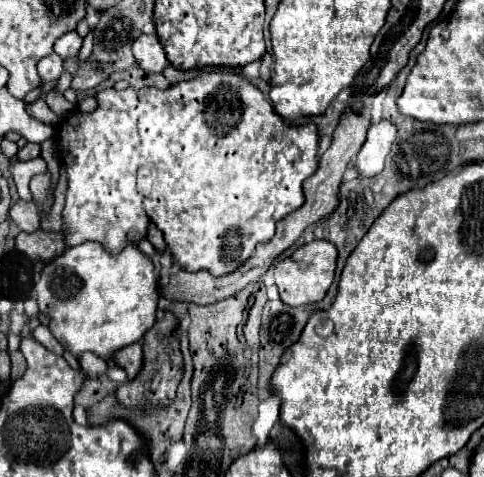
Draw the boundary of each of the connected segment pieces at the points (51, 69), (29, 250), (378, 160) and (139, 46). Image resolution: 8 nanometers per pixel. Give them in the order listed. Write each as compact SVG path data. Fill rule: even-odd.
M50 54L38 62L38 76L42 82L56 82L62 74L62 58L58 54Z
M36 230L32 234L20 232L16 236L16 250L24 252L30 258L38 258L42 262L52 260L54 256L62 254L66 248L64 232L52 232L52 230Z
M380 120L378 124L370 126L368 138L362 150L356 156L356 168L360 176L376 176L384 168L384 160L394 144L394 136L398 128L390 120Z
M140 34L132 46L132 52L138 66L148 72L162 72L168 66L164 46L156 34Z

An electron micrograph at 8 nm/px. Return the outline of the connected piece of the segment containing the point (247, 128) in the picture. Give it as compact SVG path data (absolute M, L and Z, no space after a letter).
M210 70L210 72L202 72L200 76L196 76L192 80L184 80L174 86L168 86L166 90L142 88L142 90L138 90L136 114L140 114L140 118L136 122L138 140L140 140L138 148L136 148L136 154L138 154L136 190L140 192L140 196L144 200L144 210L146 210L148 218L162 230L164 240L166 240L174 260L180 262L184 266L184 270L188 270L188 272L208 270L214 276L224 276L224 274L234 272L244 260L250 258L250 254L254 252L258 242L268 242L274 236L274 224L278 220L282 220L284 216L288 216L290 212L298 210L304 204L302 184L306 178L310 178L318 170L318 140L320 140L318 126L314 122L290 124L290 122L282 120L282 116L276 114L276 110L272 108L268 98L242 74Z

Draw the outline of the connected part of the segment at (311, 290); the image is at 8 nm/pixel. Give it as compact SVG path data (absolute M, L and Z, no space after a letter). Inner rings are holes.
M312 240L310 244L304 244L296 252L292 252L292 256L278 262L274 266L274 278L276 278L276 286L282 302L290 306L320 302L326 296L328 288L332 286L336 258L338 258L338 250L334 244L330 244L328 240Z

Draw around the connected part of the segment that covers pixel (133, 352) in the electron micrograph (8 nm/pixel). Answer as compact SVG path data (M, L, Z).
M136 342L136 344L130 344L130 346L114 352L112 360L114 360L120 368L126 370L128 378L132 378L132 376L136 376L138 370L142 368L142 346L140 346L138 342Z

